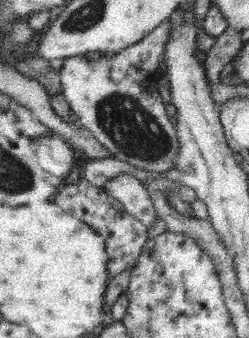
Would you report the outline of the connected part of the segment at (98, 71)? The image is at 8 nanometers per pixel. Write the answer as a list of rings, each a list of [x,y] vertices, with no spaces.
[[[167,19],[137,43],[109,57],[83,54],[67,57],[58,75],[61,94],[67,101],[75,122],[87,129],[115,159],[125,161],[137,169],[155,171],[155,173],[169,171],[179,149],[175,126],[167,116],[165,104],[159,96],[159,78],[164,74],[161,69],[164,65],[163,49],[170,39],[171,27],[171,21]]]

